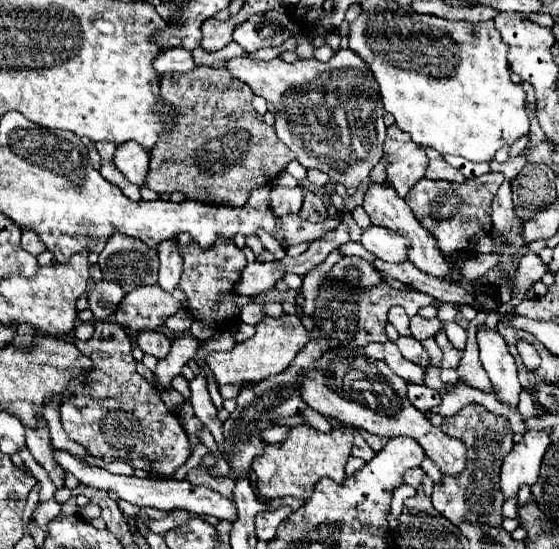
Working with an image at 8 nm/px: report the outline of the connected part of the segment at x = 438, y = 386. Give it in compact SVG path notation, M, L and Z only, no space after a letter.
M428 367L424 375L424 384L437 391L446 388L446 385L440 379L440 373L440 370L433 370L433 367Z

